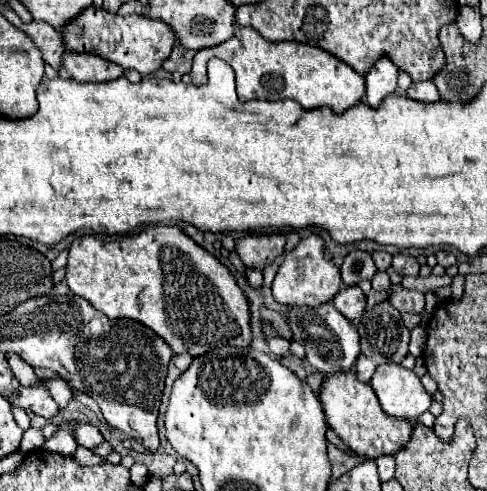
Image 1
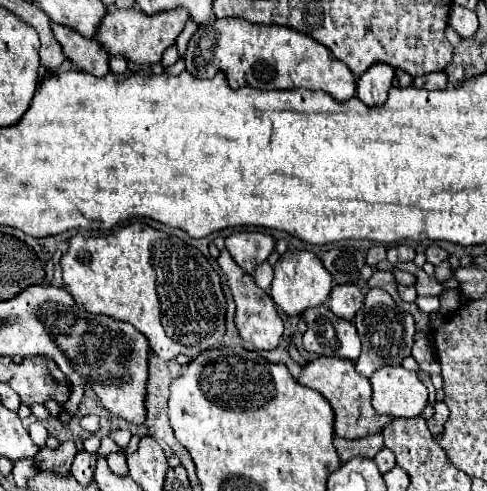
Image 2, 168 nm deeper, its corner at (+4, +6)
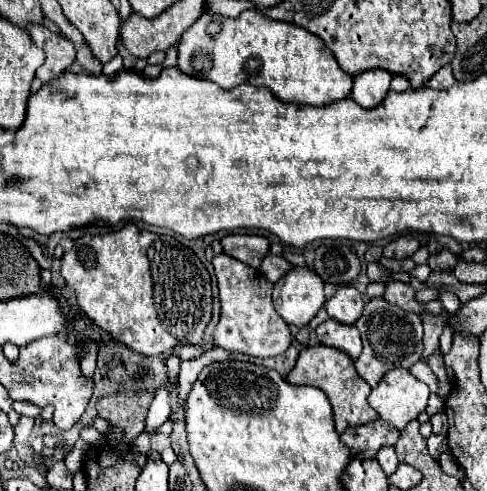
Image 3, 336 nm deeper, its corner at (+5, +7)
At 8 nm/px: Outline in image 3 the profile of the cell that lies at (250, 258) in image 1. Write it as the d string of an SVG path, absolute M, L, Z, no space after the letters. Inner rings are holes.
M225 235L221 245L227 255L253 269L259 269L263 257L269 253L269 239L263 235Z

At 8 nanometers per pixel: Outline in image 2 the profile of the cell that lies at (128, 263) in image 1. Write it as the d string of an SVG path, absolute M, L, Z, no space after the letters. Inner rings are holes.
M132 222L108 236L76 234L70 238L70 248L62 256L60 266L64 274L64 288L80 306L84 306L90 314L104 314L114 320L130 322L140 334L146 336L150 350L160 358L176 358L178 354L196 358L200 352L216 348L222 342L226 330L226 300L220 288L220 276L196 248L184 246L184 242L174 236L142 222Z

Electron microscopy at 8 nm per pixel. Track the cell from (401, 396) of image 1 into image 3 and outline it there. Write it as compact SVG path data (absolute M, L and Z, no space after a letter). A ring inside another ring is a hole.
M391 369L369 395L369 405L381 419L395 425L399 431L427 407L429 387L415 379L407 369Z

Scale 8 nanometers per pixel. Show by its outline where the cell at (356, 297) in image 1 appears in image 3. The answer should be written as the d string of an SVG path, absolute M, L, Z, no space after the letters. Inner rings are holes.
M341 285L337 293L325 303L325 309L331 319L345 325L353 325L363 311L363 297L355 287Z

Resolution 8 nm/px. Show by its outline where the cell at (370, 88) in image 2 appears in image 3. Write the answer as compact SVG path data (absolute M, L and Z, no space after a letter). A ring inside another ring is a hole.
M369 69L359 73L353 79L353 91L351 99L355 99L361 107L371 109L383 101L383 97L389 93L391 73L385 69Z

